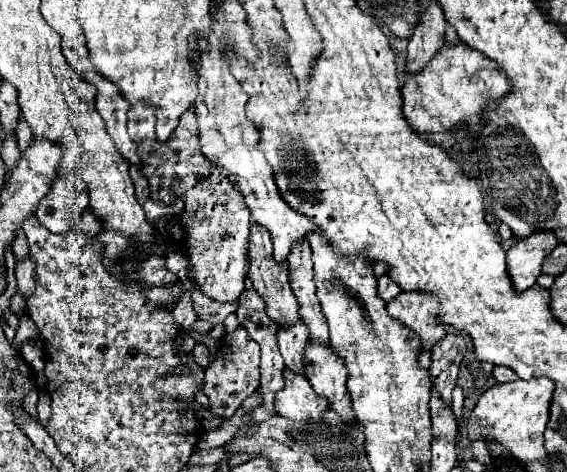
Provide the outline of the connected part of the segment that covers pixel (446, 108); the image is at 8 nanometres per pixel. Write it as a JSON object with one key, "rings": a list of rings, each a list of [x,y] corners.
{"rings":[[[447,43],[435,55],[435,59],[419,75],[407,75],[403,97],[403,113],[407,123],[417,133],[443,133],[451,127],[465,125],[471,139],[477,139],[481,129],[487,125],[483,113],[485,107],[493,101],[501,101],[511,93],[511,83],[507,81],[505,71],[495,65],[491,59],[481,55],[475,49],[465,45]]]}

